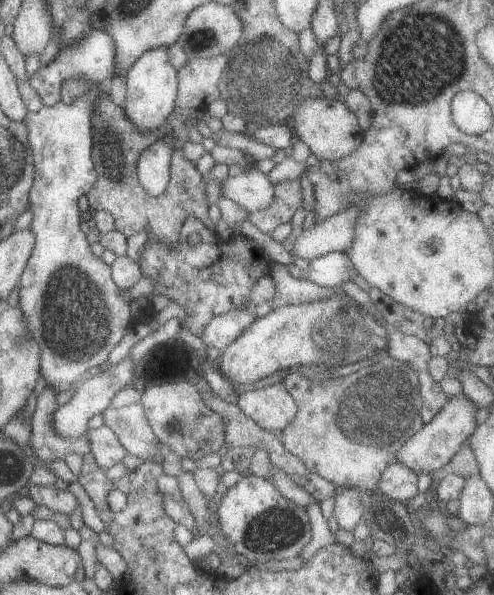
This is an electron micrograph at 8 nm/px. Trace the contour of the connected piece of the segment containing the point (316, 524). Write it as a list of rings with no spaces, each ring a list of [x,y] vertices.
[[[313,502],[310,505],[307,505],[305,507],[305,512],[308,516],[308,521],[310,524],[310,539],[298,554],[299,560],[302,560],[303,562],[302,566],[317,552],[317,550],[334,542],[334,534],[331,533],[331,530],[329,530],[329,528],[327,527],[327,520],[321,515],[319,511],[319,504]]]

